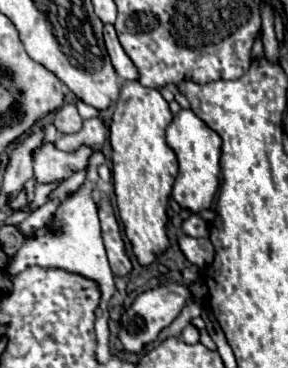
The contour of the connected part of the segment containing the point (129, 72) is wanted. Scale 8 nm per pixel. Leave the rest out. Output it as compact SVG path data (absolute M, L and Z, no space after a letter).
M112 24L104 26L104 44L106 44L108 56L112 60L112 66L114 66L116 74L122 80L138 80L138 70L132 64L132 60L128 58L128 54L124 52L124 48L122 48L122 44L120 44L120 40L118 40L116 30L114 30Z

